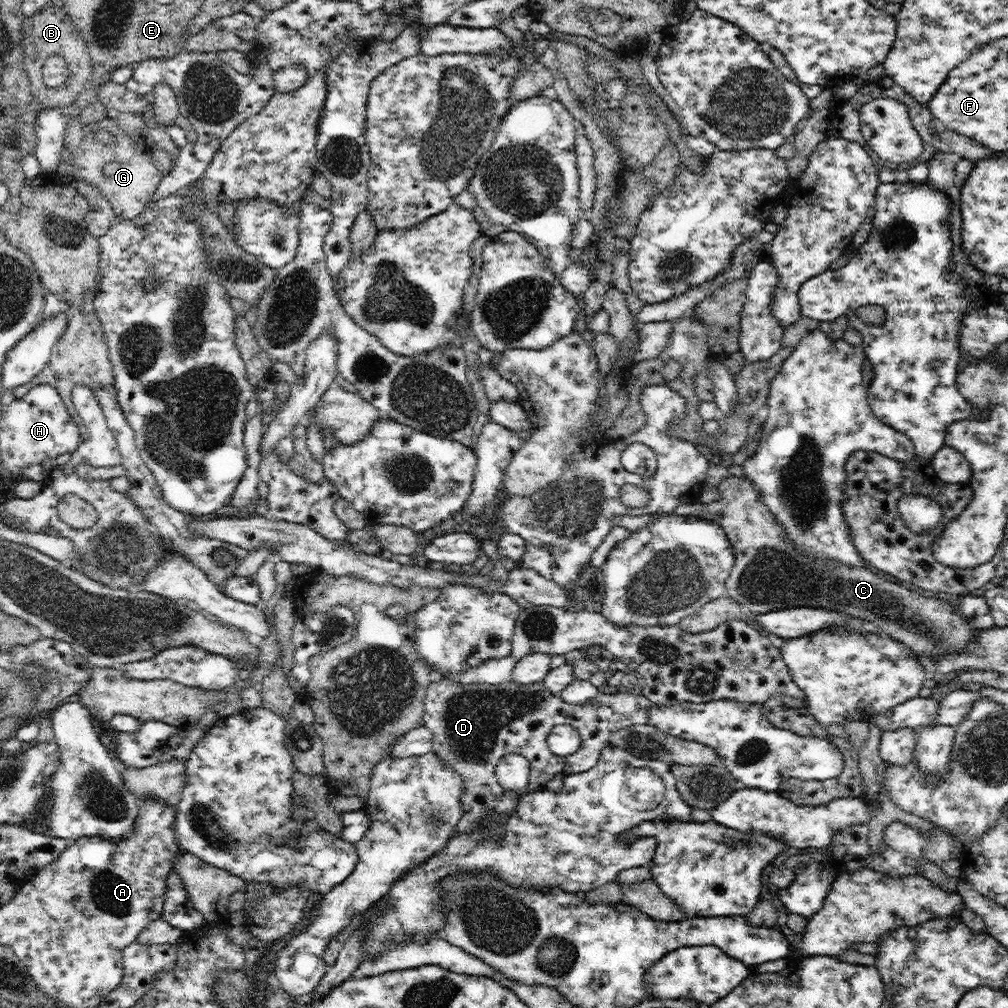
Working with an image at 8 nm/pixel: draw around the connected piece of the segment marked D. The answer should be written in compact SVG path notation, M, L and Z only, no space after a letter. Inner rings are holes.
M434 677L431 681L431 684L428 685L426 696L424 698L423 725L433 732L433 751L440 757L440 760L444 764L447 764L450 768L454 768L454 771L456 771L458 775L462 776L462 781L464 781L464 810L462 810L461 819L456 825L453 835L458 835L461 833L476 833L478 828L480 828L480 824L484 822L485 811L494 811L494 813L497 815L497 820L506 820L508 816L515 814L519 800L519 798L517 798L517 794L514 792L505 792L495 778L496 766L498 766L498 762L500 762L500 759L503 756L506 756L508 753L520 753L522 756L526 757L531 764L531 774L530 780L528 782L528 789L530 789L530 793L542 791L544 788L546 788L547 783L558 774L565 775L567 772L580 773L581 771L587 772L588 770L591 770L593 766L596 766L596 763L600 758L600 752L602 752L602 748L604 748L604 746L608 746L610 735L615 730L620 730L621 728L626 728L630 725L643 725L648 723L648 712L650 712L650 708L652 708L652 706L654 706L654 703L642 695L639 690L628 691L621 688L615 694L605 694L598 692L598 694L592 698L592 700L584 702L584 704L581 705L574 705L564 701L560 694L550 692L545 687L543 681L535 682L534 684L523 685L510 679L508 682L495 685L486 683L470 683L460 685L460 683L452 681L452 679L446 679L446 677ZM556 724L570 724L570 726L573 726L581 735L581 747L575 753L568 755L566 758L563 756L554 755L550 749L548 749L548 744L546 743L546 737L548 736L550 730L556 726Z

